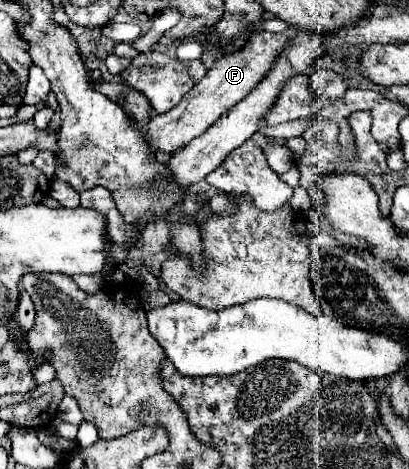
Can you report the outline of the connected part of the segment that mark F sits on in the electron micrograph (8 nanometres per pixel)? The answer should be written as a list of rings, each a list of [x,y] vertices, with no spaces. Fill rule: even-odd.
[[[261,31],[253,37],[253,41],[249,41],[247,49],[241,49],[241,53],[223,55],[207,71],[207,75],[183,97],[183,101],[175,109],[171,109],[169,113],[151,117],[151,121],[147,123],[147,131],[145,131],[145,143],[149,145],[149,151],[155,157],[159,153],[169,155],[185,147],[191,139],[205,133],[223,113],[227,113],[227,109],[237,105],[237,101],[241,101],[259,83],[259,79],[271,69],[273,59],[283,49],[285,41],[287,41],[285,33]]]

